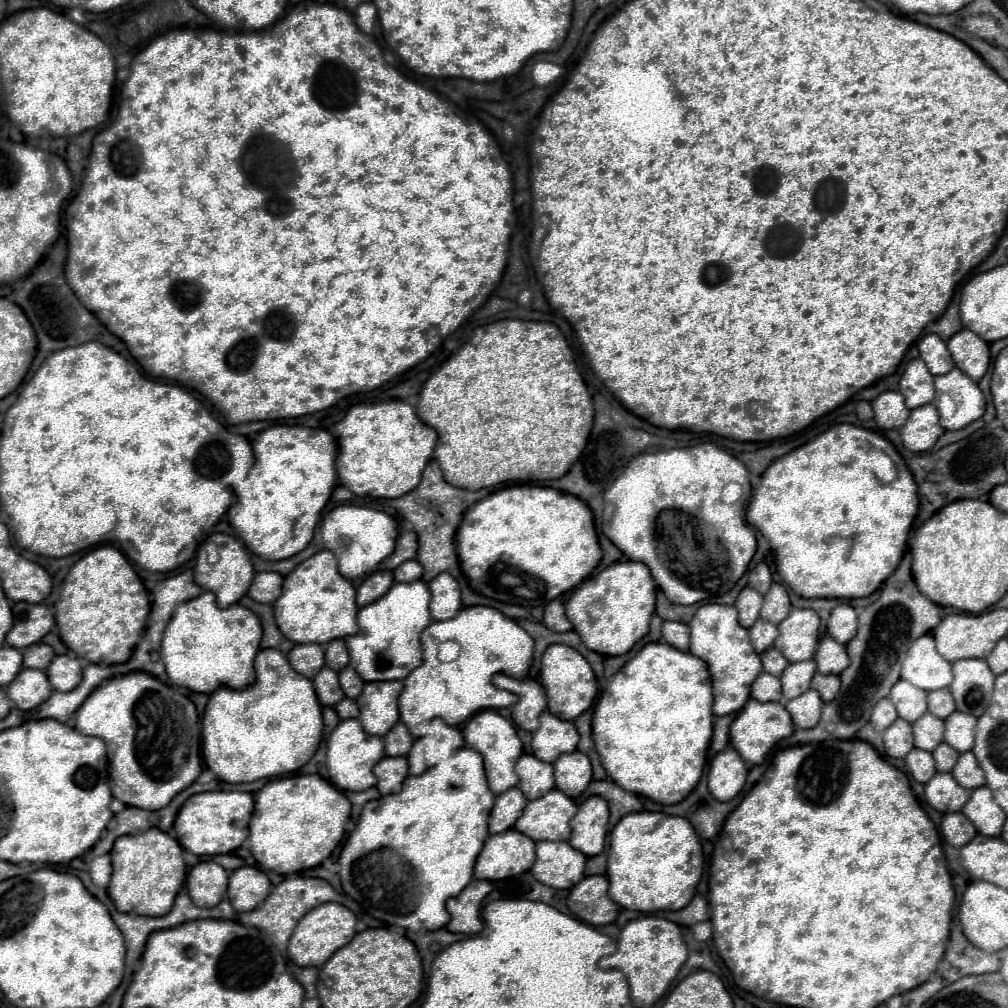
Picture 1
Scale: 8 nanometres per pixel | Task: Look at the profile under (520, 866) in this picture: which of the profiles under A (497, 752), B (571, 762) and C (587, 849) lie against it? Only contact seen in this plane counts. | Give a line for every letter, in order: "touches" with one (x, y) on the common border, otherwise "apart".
A: apart
B: apart
C: apart

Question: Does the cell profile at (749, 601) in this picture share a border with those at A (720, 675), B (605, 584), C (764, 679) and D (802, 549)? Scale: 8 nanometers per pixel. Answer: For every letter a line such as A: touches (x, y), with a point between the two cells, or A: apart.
A: touches (738, 618)
B: apart
C: apart
D: apart

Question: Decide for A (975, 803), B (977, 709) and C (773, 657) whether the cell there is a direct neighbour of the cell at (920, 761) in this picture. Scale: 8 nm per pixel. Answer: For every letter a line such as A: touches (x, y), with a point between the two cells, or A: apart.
A: apart
B: apart
C: apart

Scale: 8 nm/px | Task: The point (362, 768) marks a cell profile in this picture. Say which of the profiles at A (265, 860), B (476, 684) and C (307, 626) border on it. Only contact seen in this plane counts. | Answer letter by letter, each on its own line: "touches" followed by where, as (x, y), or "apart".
A: touches (338, 788)
B: apart
C: apart

